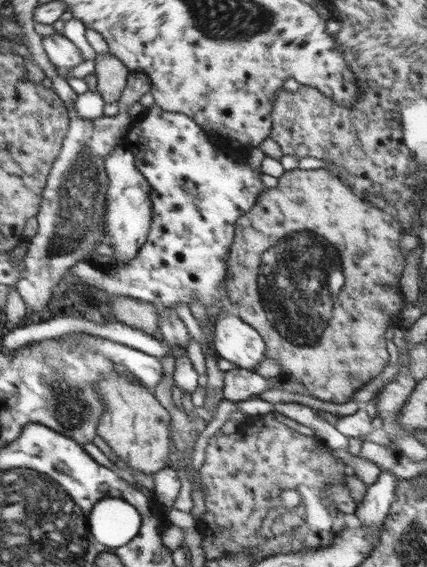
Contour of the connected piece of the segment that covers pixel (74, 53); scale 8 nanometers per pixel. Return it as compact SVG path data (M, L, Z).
M47 36L43 42L51 61L60 70L71 71L85 61L83 50L75 42L69 40L67 36Z

